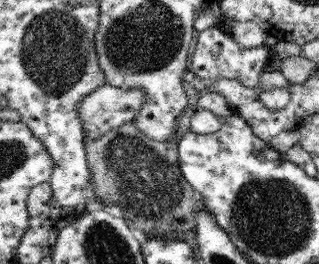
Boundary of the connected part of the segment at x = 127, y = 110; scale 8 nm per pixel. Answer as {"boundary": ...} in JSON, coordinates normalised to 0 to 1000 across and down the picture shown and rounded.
{"boundary":[[[339,318],[270,360],[241,405],[266,527],[307,527],[382,466],[417,458],[458,371],[429,330],[382,345]]]}

